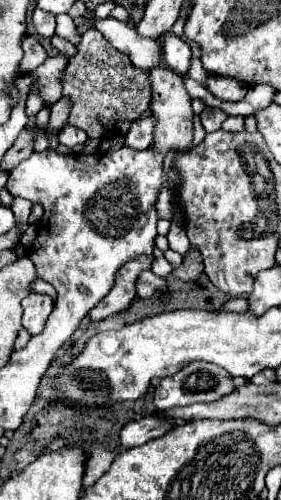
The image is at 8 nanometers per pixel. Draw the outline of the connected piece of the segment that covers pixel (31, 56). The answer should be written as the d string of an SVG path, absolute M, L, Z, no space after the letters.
M25 35L25 39L23 39L23 51L25 51L25 57L23 57L21 65L19 65L19 71L21 71L21 73L31 73L31 71L35 71L35 69L47 59L45 49L43 49L33 37L27 37L27 35Z

